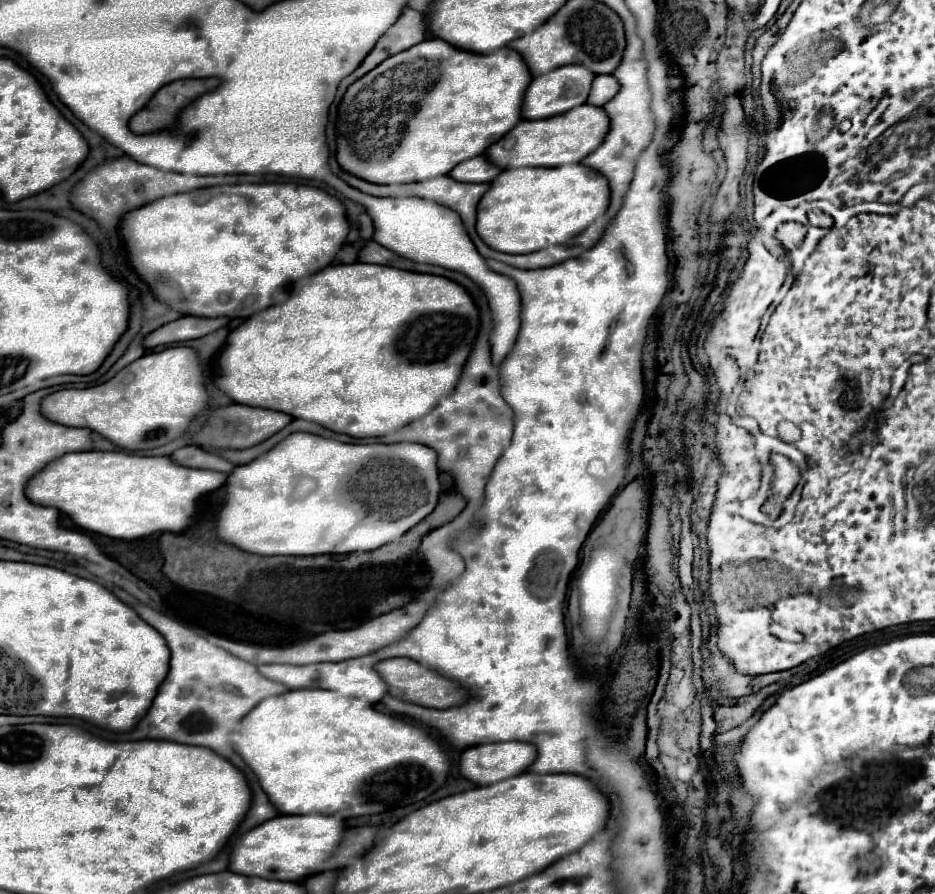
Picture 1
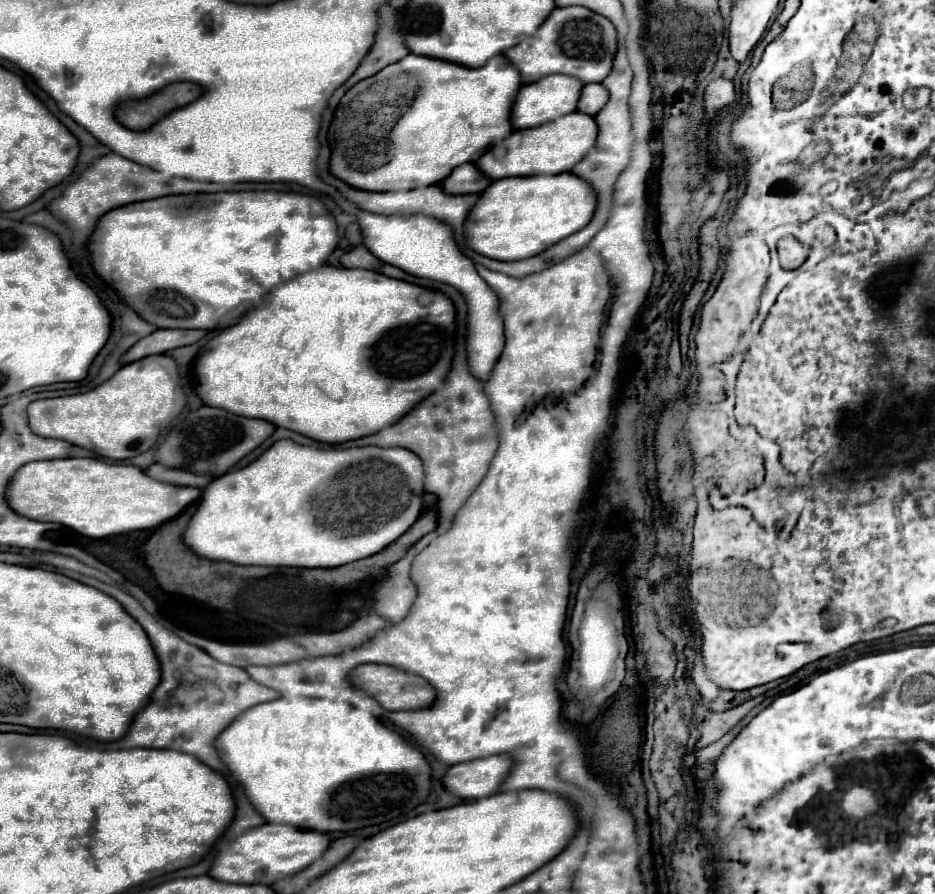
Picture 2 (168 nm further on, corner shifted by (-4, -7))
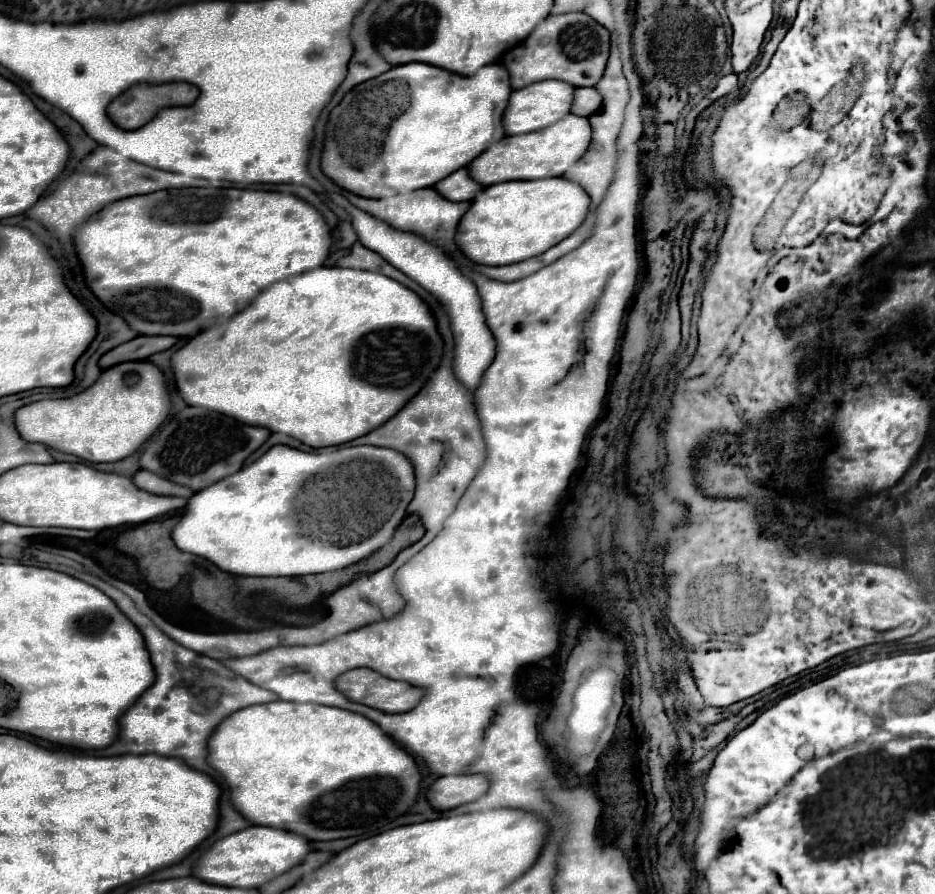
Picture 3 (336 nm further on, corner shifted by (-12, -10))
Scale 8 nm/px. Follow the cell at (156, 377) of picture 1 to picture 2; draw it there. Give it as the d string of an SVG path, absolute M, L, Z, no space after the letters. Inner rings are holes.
M147 356L121 368L101 386L63 398L29 404L29 426L37 436L61 438L89 448L99 456L127 460L151 450L165 430L187 406L179 366L171 356Z

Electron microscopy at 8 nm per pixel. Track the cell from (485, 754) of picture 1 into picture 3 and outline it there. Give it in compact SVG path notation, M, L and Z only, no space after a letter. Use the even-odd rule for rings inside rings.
M447 775L439 777L427 791L427 801L433 809L447 811L471 803L485 795L489 781L483 775Z

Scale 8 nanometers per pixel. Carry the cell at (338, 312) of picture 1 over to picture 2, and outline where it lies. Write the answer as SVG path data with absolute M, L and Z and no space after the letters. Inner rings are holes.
M321 266L313 272L301 274L289 282L279 284L275 290L271 290L265 296L265 304L251 314L247 314L237 326L225 330L219 334L209 350L201 350L197 358L197 376L199 376L199 388L197 394L203 398L205 404L225 408L233 414L245 416L245 418L261 418L267 420L279 428L289 428L293 432L299 432L307 438L329 442L329 444L341 444L349 440L363 438L367 434L377 434L385 430L385 426L393 426L393 422L399 422L413 406L423 402L441 382L445 382L445 374L449 374L451 360L455 356L455 334L457 334L457 322L455 322L455 306L453 302L437 290L429 290L417 284L409 284L403 280L389 278L385 274L369 272L369 270L351 270L351 268L335 268L335 266Z

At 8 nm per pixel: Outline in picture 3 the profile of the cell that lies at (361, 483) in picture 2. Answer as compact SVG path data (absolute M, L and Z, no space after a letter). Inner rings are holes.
M275 445L249 467L193 493L181 521L173 527L171 539L181 551L205 557L219 569L247 577L301 577L337 571L369 557L393 537L411 497L407 493L403 497L391 495L391 489L415 489L409 459L393 449L359 445L327 453L305 453Z

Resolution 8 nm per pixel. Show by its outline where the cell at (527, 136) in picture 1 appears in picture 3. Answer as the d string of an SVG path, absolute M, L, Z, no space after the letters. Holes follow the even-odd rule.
M573 113L565 115L561 121L517 137L503 137L497 145L491 145L481 157L475 157L467 169L473 173L473 179L487 187L503 181L515 179L543 179L543 177L561 177L569 167L577 163L577 159L587 151L591 143L591 127L585 117L577 117Z

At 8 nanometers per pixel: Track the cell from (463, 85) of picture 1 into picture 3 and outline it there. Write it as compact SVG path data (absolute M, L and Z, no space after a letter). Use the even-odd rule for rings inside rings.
M409 63L409 65L397 65L391 67L387 73L369 79L357 87L353 87L343 99L341 103L331 111L329 121L325 125L325 141L323 141L323 151L321 151L321 171L341 189L347 189L351 193L357 193L361 197L393 197L397 193L407 193L413 189L423 189L423 187L433 187L437 181L441 181L443 177L447 177L449 173L467 167L477 155L481 155L489 145L501 141L505 137L503 125L501 125L501 117L507 105L511 93L511 85L509 85L509 73L505 67L501 65L485 65L481 67L473 77L461 77L457 73L449 73L445 69L437 69L433 65L427 63Z

